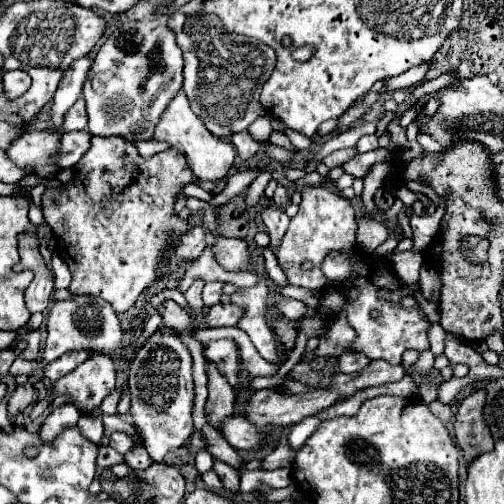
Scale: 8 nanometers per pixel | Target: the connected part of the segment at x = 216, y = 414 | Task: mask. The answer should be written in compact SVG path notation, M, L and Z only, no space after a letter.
M214 362L208 364L208 390L210 394L204 406L204 414L208 418L208 424L222 432L224 420L234 414L234 392Z

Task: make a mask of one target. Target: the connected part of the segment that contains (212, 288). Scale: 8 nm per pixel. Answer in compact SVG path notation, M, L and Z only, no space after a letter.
M208 282L206 286L204 286L204 292L202 292L202 298L204 298L204 304L206 306L214 306L214 304L218 304L220 302L220 296L222 296L222 282L216 282L216 284L212 284L212 282Z

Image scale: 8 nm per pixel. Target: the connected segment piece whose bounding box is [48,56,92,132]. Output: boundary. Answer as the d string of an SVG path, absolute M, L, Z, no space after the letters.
M84 56L80 60L76 60L70 68L64 70L64 76L58 84L58 90L52 98L52 106L48 110L48 130L54 132L64 132L64 116L68 112L68 108L78 100L78 96L82 94L82 84L90 72L92 66L92 58Z

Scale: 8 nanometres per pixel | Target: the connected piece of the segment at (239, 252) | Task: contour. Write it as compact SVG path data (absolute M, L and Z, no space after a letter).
M218 236L212 244L212 252L216 262L230 270L230 272L240 272L250 268L250 254L248 254L248 244L238 238L222 238Z

